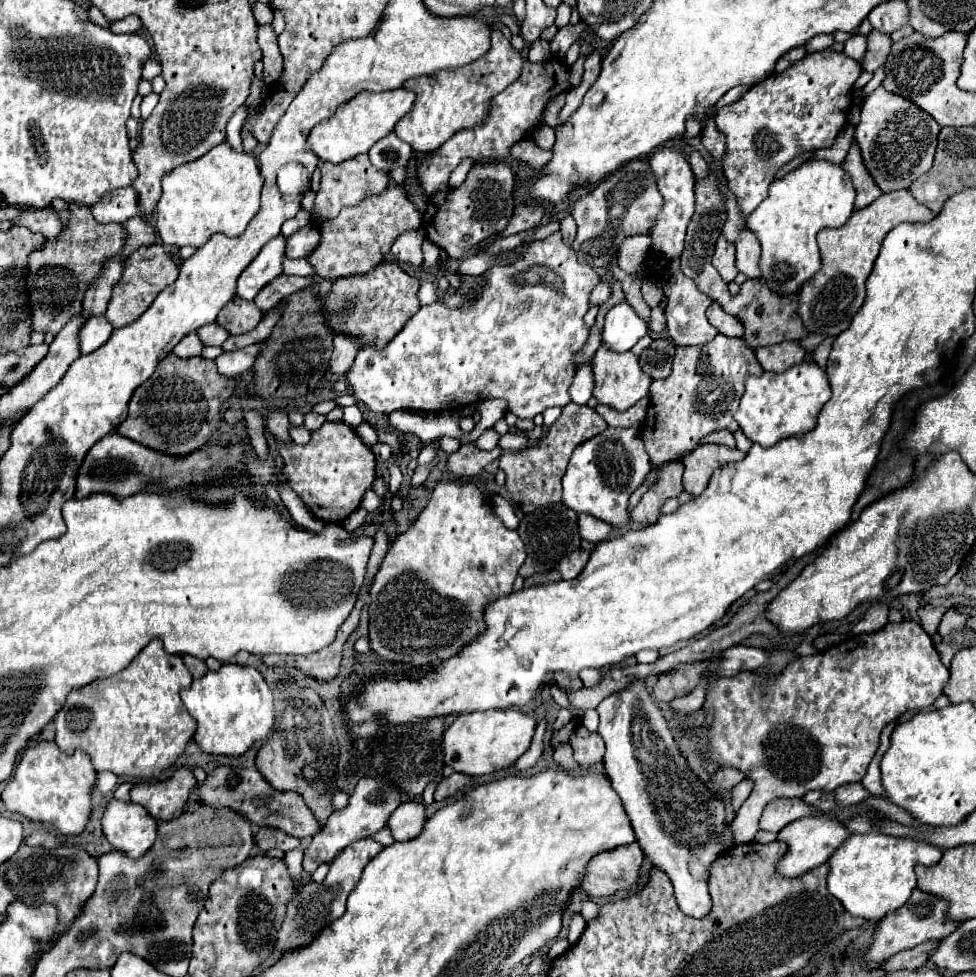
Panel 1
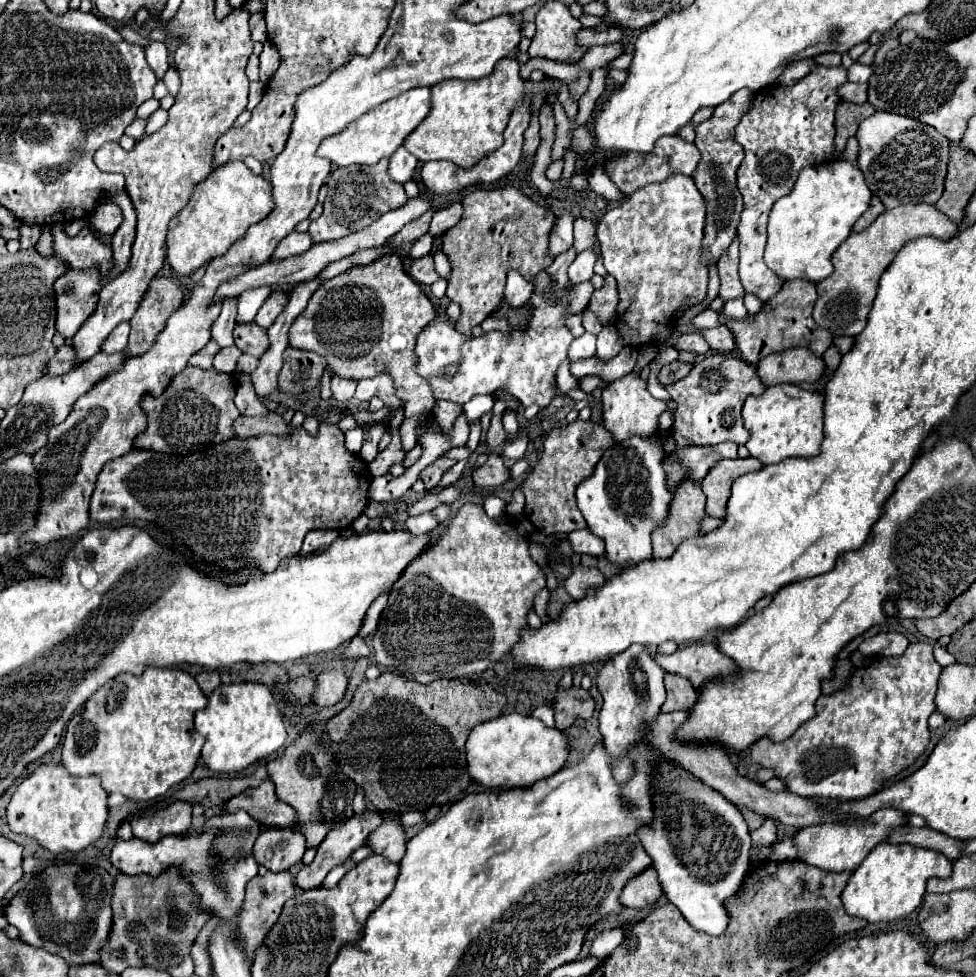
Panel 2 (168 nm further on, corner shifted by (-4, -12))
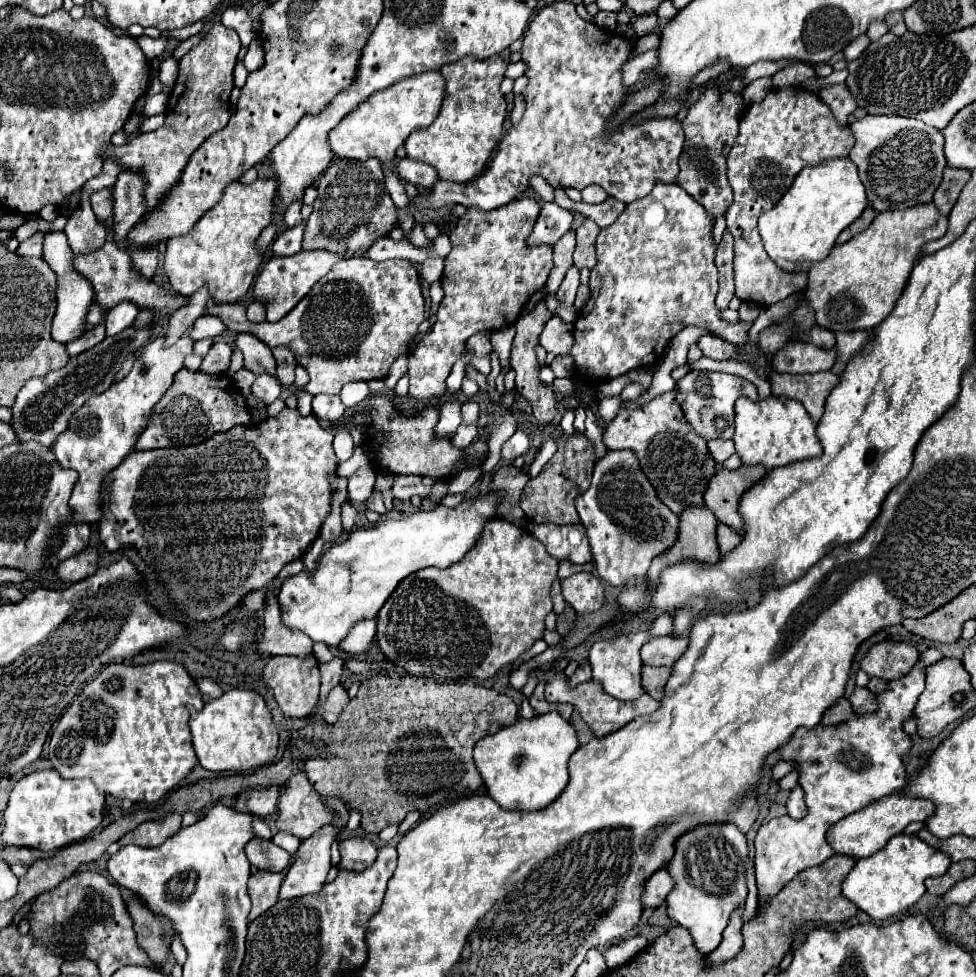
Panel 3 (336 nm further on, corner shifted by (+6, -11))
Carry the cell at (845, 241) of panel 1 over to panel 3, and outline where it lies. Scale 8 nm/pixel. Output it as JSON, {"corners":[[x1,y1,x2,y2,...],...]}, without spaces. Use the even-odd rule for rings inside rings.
{"corners":[[934,204,878,214,866,232,860,232,846,244,834,246,826,260,810,268,804,294,814,310,816,324,832,332,870,330,878,326,900,298,922,246,942,238,946,230,948,218]]}

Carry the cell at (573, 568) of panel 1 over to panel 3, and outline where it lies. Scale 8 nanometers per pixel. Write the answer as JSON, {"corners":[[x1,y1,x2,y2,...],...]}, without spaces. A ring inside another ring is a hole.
{"corners":[[580,572,562,580,562,594,578,614,596,612,604,604,602,582,588,572]]}

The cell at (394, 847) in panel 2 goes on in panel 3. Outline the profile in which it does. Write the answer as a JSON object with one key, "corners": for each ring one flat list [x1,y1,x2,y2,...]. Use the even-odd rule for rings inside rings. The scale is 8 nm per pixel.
{"corners":[[348,838,338,844,340,848,340,868,350,872,362,872,370,868,376,860,376,846,364,838]]}

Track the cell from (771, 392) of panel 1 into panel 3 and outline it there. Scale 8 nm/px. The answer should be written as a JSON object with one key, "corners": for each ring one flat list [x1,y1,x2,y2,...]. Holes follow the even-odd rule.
{"corners":[[770,396,766,400,752,402,748,398,740,398,736,402,734,422,736,430,732,440,736,444,736,454,744,466,762,464,766,468,778,468,822,456,822,446,816,438,816,424,812,422,806,408,798,404,798,400]]}

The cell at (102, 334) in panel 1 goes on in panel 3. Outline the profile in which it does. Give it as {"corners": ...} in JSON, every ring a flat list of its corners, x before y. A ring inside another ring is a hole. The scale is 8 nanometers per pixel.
{"corners":[[122,302,122,304,116,304,114,308,110,308,106,312,106,336,116,336,124,328,128,328,134,322,134,318,138,316,138,312,140,312,140,308,134,302]]}

